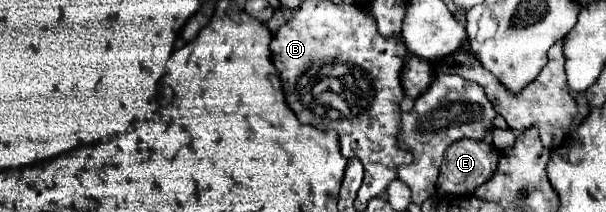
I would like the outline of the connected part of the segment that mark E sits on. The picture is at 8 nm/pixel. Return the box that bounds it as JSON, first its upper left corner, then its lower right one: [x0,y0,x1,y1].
[437,139,497,195]

